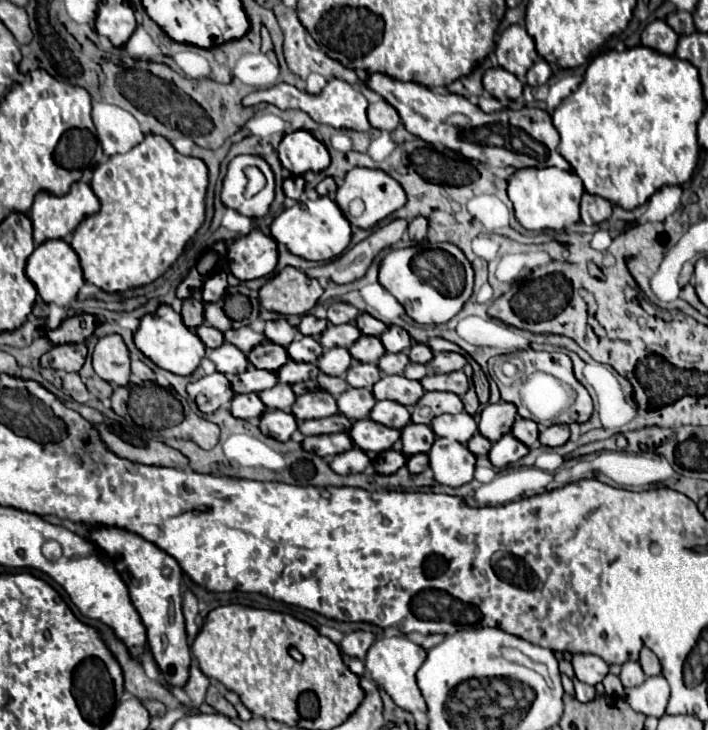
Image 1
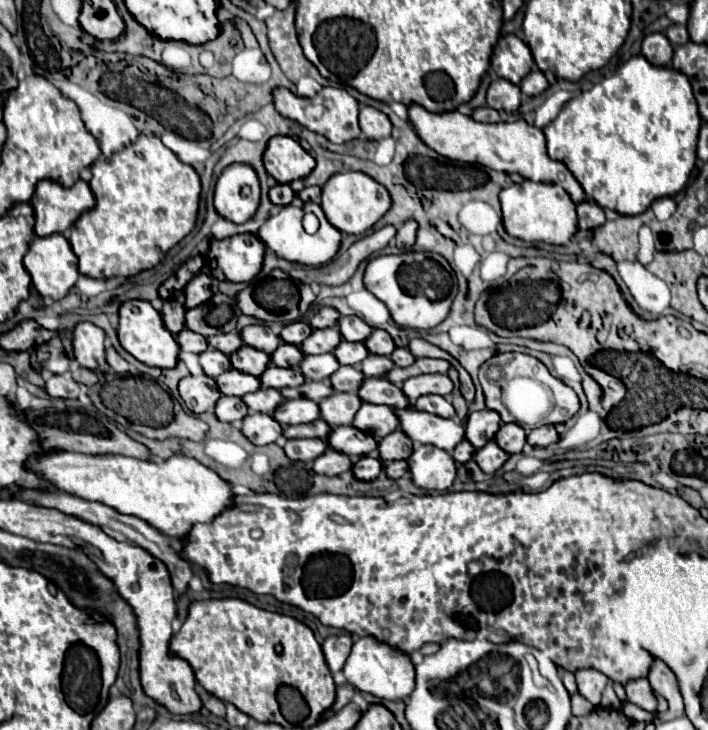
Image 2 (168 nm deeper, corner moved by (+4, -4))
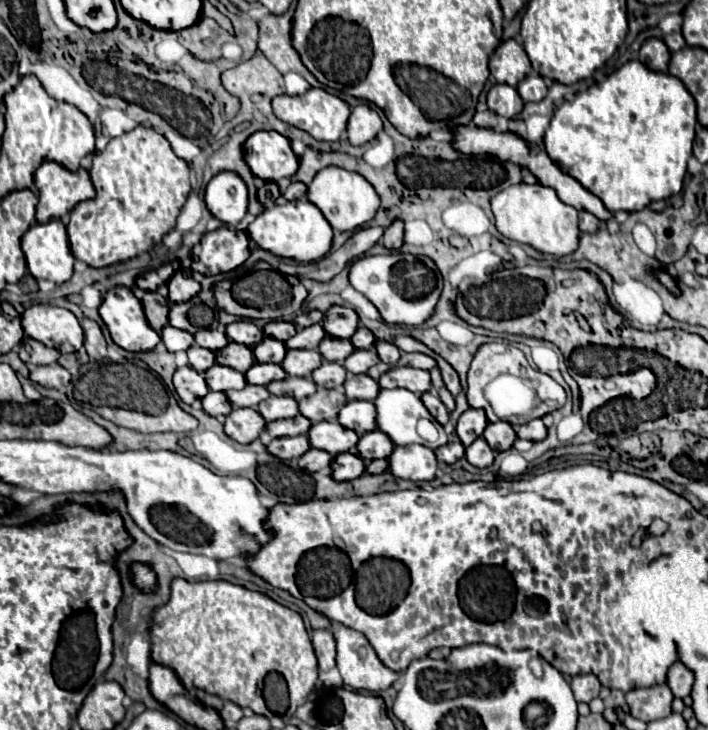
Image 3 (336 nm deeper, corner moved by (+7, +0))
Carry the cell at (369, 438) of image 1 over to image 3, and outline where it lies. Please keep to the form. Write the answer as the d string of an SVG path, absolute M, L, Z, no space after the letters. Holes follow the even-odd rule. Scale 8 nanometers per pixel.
M324 422L324 424L312 424L312 428L308 430L308 440L310 440L312 448L338 456L342 452L352 450L358 442L358 436L356 436L356 432L344 428L336 422Z

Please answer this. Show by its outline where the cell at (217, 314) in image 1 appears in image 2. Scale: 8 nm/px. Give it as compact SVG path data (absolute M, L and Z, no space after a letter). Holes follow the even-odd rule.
M207 304L185 312L185 324L187 324L187 328L189 328L189 330L193 330L193 332L197 332L197 334L203 334L205 338L215 336L215 328L213 328L213 326L209 326L209 324L205 322L207 312L209 312Z

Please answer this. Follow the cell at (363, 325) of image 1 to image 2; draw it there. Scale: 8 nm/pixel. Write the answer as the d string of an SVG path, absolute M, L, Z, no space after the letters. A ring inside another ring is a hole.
M341 316L339 332L349 342L363 342L373 332L373 328L367 322L363 322L359 316Z

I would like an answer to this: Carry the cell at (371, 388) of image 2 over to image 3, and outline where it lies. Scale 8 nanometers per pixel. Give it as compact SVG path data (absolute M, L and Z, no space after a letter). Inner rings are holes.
M348 374L348 380L344 382L346 398L348 400L374 400L380 386L376 380L372 380L368 374Z

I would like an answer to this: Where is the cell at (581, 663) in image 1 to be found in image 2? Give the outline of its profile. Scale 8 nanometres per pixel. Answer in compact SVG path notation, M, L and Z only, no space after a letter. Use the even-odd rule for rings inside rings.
M583 668L579 672L575 672L575 680L579 686L579 694L583 698L587 698L593 706L599 706L601 702L601 692L605 688L605 684L609 682L609 678L593 668Z

